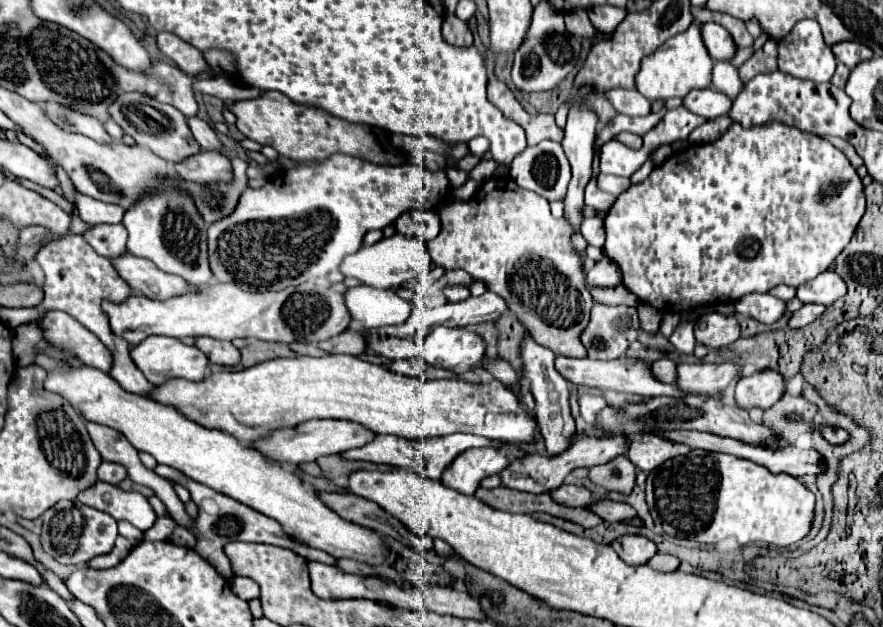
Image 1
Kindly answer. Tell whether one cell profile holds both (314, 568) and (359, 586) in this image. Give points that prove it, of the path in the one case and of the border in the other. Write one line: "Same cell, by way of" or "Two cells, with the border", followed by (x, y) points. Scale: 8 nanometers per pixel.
Same cell, by way of (323, 581)

